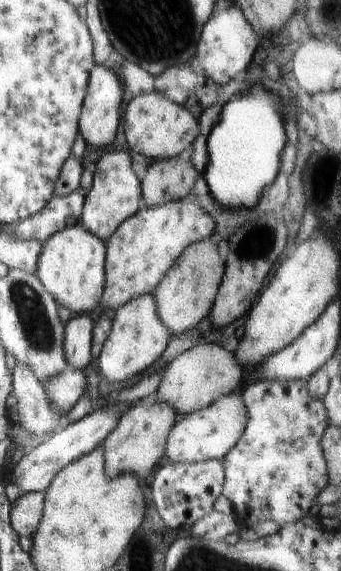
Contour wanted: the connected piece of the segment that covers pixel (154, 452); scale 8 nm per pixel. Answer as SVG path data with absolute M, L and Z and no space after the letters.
M154 398L132 405L132 408L120 418L116 428L102 443L105 477L115 479L120 474L132 474L139 483L145 485L155 469L167 462L165 455L167 438L177 418L174 406L159 404Z

